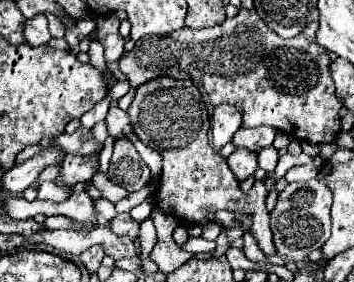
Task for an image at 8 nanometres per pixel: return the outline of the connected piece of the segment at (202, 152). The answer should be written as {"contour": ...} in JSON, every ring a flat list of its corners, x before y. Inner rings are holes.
{"contour":[[159,77,143,83,133,103,127,109,133,133,151,149,163,157,163,173,155,191,155,205,165,213,179,217,183,223,207,223,207,215,221,209,243,211,253,215,251,233,255,235,265,255,275,255,273,235,269,229,269,213,265,209,267,189,263,181,257,181,249,193,239,189,239,181,231,173,227,159,219,155,209,143,209,111,195,83,187,79]]}

